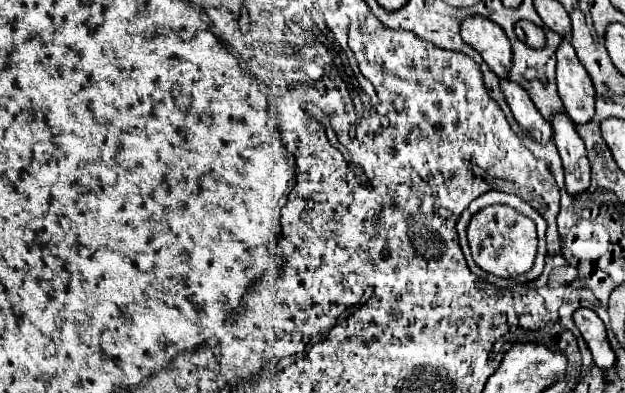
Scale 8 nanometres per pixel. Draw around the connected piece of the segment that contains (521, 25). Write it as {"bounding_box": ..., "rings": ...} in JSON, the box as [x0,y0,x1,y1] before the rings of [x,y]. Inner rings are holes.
{"bounding_box":[514,19,546,47],"rings":[[[526,19],[518,21],[514,25],[514,31],[516,31],[518,39],[524,41],[526,45],[530,45],[530,47],[544,47],[546,45],[544,29],[538,27],[538,25],[534,25],[534,23],[530,23],[530,21],[526,21]]]}

